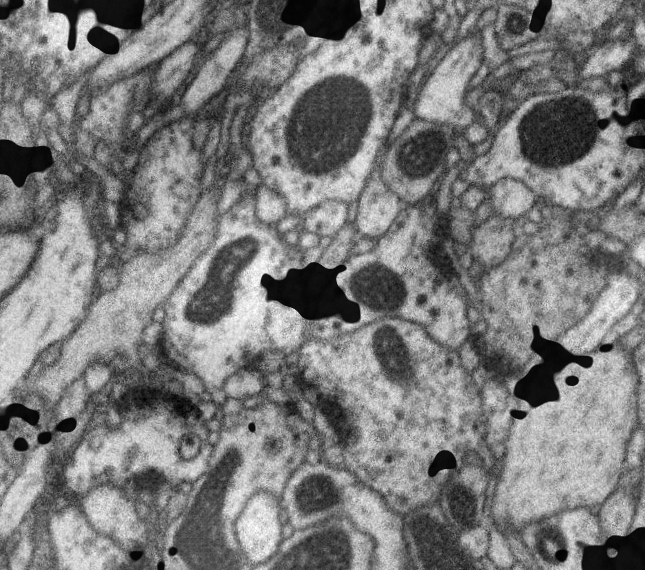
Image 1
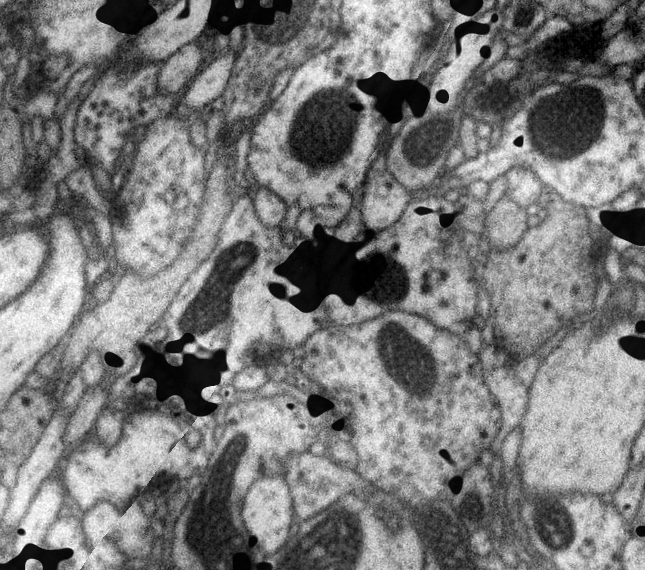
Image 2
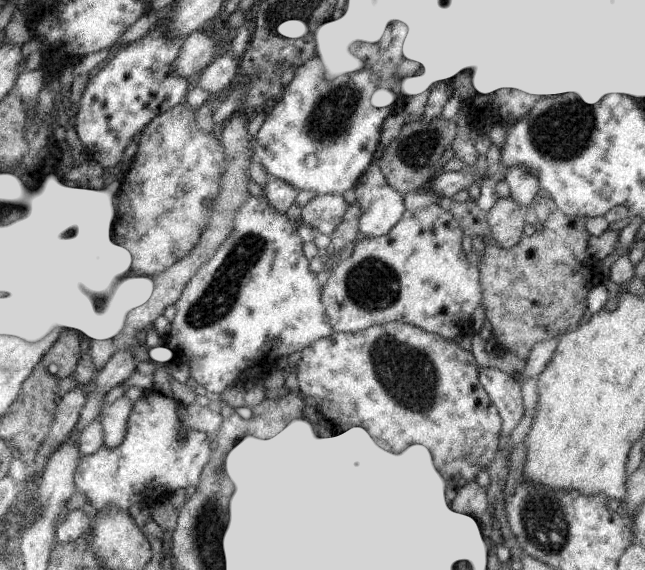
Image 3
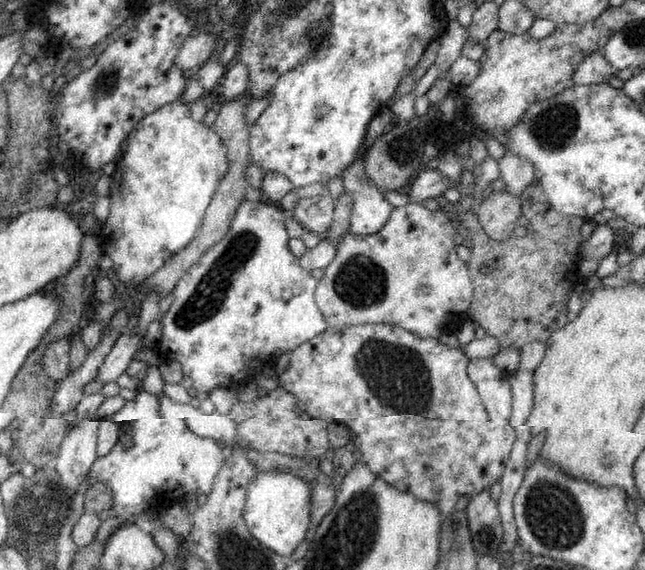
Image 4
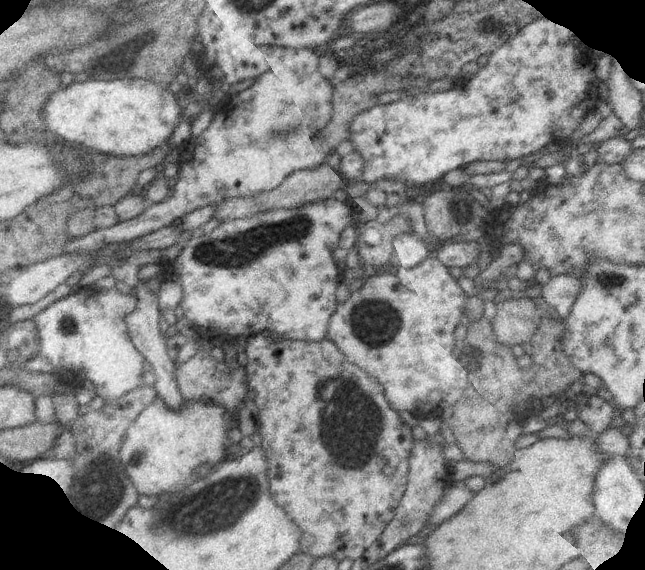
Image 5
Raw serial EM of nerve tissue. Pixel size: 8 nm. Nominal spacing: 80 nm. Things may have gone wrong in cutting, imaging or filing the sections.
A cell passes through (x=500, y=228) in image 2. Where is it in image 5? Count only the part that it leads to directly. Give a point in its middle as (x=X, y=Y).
(x=514, y=324)

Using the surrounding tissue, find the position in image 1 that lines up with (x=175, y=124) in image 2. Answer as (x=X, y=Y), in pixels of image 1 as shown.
(x=180, y=116)

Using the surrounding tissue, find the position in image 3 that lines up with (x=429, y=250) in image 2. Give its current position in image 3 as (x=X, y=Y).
(x=424, y=258)

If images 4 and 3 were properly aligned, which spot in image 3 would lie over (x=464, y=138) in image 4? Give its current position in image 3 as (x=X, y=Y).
(x=475, y=139)

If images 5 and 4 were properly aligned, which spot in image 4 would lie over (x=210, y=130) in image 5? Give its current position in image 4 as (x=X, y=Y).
(x=118, y=214)

